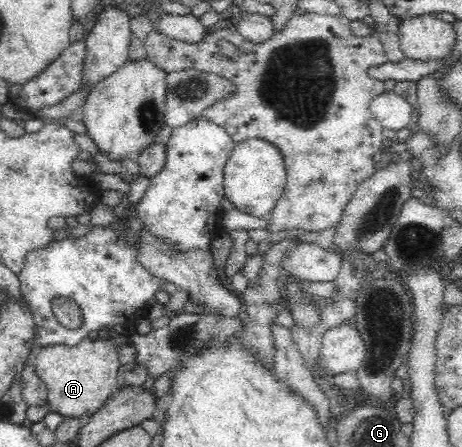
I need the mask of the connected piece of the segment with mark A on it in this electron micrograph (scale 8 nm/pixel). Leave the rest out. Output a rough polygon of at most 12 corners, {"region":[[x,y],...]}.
{"region":[[111,340],[41,346],[48,409],[83,421],[117,388]]}

